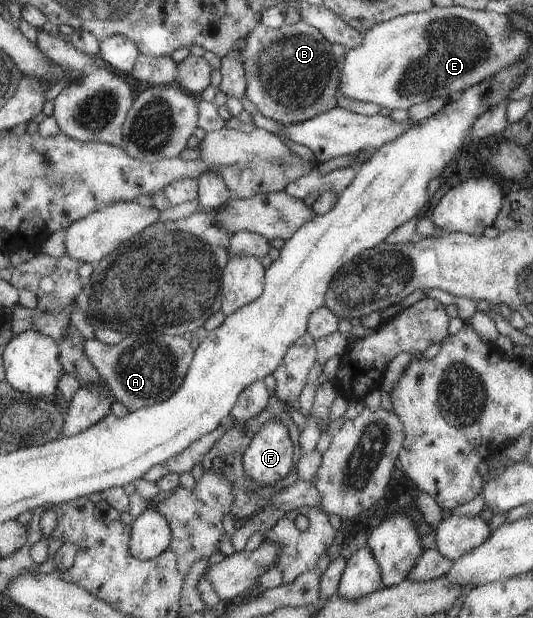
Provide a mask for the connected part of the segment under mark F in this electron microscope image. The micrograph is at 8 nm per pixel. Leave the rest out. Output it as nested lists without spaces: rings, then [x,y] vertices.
[[[275,415],[253,436],[243,465],[251,479],[273,485],[289,473],[294,455],[289,428]]]

